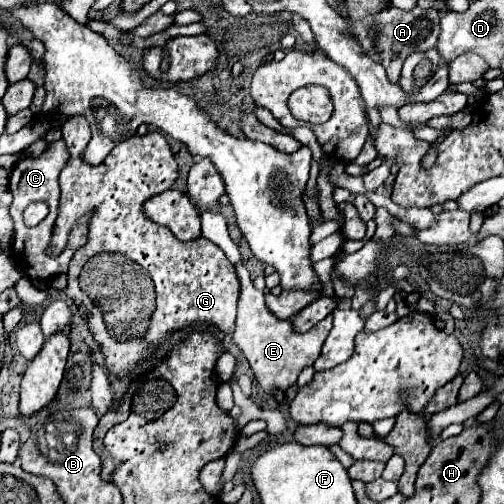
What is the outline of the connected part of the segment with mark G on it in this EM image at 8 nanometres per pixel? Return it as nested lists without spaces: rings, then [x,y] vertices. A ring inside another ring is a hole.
[[[73,116],[65,120],[61,132],[71,152],[71,160],[59,176],[59,216],[47,253],[53,257],[61,254],[67,246],[67,236],[75,220],[91,210],[97,210],[93,216],[89,242],[79,248],[69,262],[65,292],[75,302],[79,312],[87,316],[89,330],[95,342],[99,342],[101,346],[107,370],[117,378],[131,374],[137,366],[153,358],[161,342],[169,340],[173,332],[189,328],[189,324],[209,324],[225,334],[231,334],[235,330],[235,314],[239,302],[239,278],[235,274],[235,266],[211,240],[197,238],[191,242],[179,242],[171,234],[171,230],[155,224],[143,210],[143,204],[149,198],[161,194],[163,190],[169,190],[177,180],[177,162],[169,150],[165,136],[159,132],[133,136],[117,144],[101,164],[91,166],[81,158],[91,140],[87,120],[83,116]],[[99,250],[115,250],[115,254],[123,254],[123,258],[139,262],[139,266],[143,266],[143,270],[151,274],[151,282],[155,282],[155,314],[151,316],[151,326],[143,336],[143,342],[139,342],[139,350],[123,350],[123,346],[107,342],[107,338],[103,338],[103,334],[107,334],[107,330],[103,330],[103,318],[99,318],[95,310],[83,308],[87,306],[87,298],[83,298],[83,290],[79,290],[79,270],[83,268],[83,262],[87,262],[91,254],[99,254]]]

